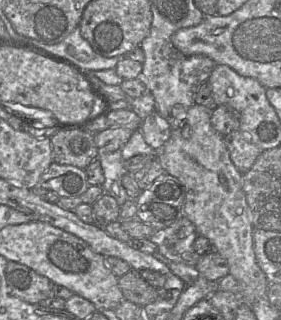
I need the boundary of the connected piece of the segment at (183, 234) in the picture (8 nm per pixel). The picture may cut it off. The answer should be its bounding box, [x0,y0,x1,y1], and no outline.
[149,216,201,266]

